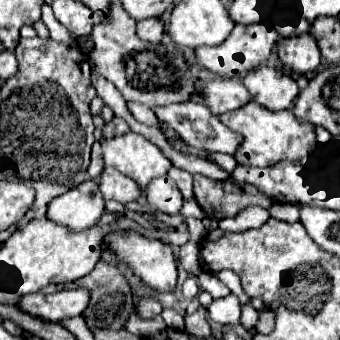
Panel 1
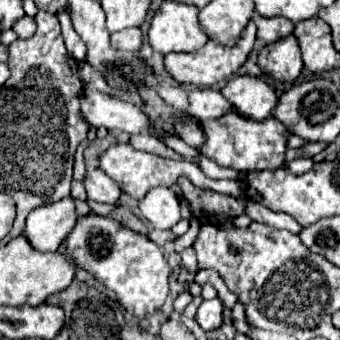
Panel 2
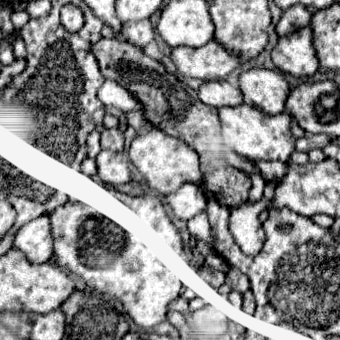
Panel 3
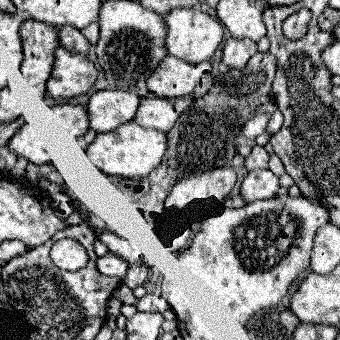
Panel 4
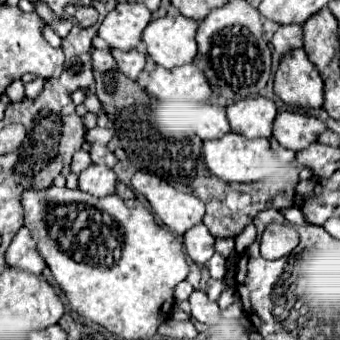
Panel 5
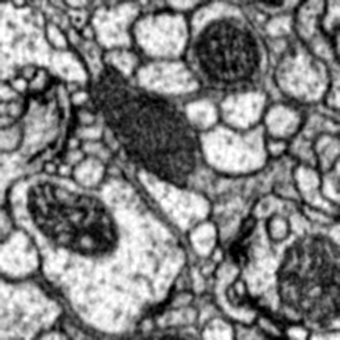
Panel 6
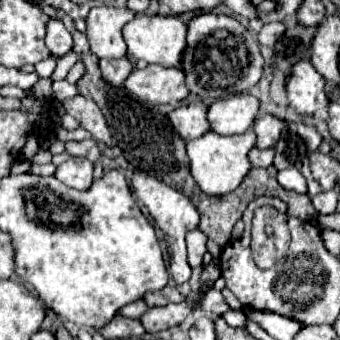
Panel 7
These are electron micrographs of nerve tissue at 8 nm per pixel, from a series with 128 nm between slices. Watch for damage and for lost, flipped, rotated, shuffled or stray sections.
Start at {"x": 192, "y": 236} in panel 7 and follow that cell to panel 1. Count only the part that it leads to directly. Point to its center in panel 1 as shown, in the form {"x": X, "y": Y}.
{"x": 163, "y": 193}

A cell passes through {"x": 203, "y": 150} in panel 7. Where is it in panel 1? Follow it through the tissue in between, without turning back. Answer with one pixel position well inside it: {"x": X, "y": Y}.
{"x": 268, "y": 137}

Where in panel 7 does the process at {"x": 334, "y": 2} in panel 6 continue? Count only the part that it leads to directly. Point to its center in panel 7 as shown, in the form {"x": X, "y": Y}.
{"x": 333, "y": 31}

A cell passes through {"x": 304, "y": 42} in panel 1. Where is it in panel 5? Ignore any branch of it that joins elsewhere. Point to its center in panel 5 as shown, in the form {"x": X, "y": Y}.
{"x": 298, "y": 84}

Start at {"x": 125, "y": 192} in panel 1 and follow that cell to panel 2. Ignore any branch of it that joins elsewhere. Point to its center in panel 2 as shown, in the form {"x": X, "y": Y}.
{"x": 100, "y": 188}

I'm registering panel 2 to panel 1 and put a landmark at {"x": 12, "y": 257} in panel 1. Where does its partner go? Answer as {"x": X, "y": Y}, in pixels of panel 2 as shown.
{"x": 0, "y": 264}

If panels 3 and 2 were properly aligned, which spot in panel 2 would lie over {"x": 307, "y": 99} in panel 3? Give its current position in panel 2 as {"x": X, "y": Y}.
{"x": 289, "y": 109}

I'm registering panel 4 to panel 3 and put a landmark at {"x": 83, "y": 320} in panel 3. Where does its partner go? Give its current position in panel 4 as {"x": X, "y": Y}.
{"x": 273, "y": 324}

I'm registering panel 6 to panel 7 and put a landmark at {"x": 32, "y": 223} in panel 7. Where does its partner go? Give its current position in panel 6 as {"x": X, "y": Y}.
{"x": 40, "y": 226}

